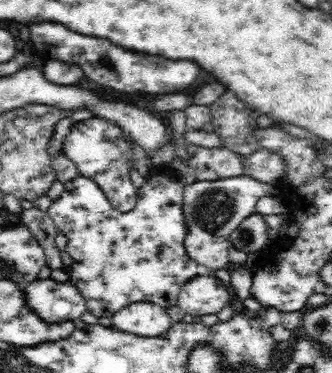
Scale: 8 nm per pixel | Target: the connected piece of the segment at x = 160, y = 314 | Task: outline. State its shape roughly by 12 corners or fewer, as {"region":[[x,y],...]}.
{"region":[[136,301],[112,315],[112,327],[160,337],[174,323],[156,303]]}

